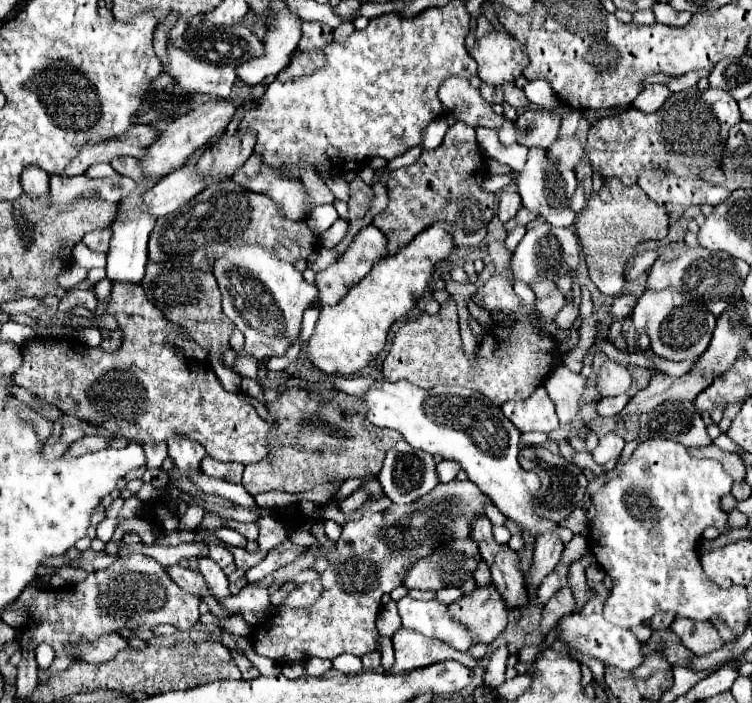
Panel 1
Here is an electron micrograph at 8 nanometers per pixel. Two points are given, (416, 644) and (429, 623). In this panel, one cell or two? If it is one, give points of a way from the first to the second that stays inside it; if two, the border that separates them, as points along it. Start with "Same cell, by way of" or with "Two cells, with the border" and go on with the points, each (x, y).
Two cells, with the border (401, 626), (416, 630), (426, 637), (433, 637), (443, 641), (456, 649), (456, 651), (468, 652)

